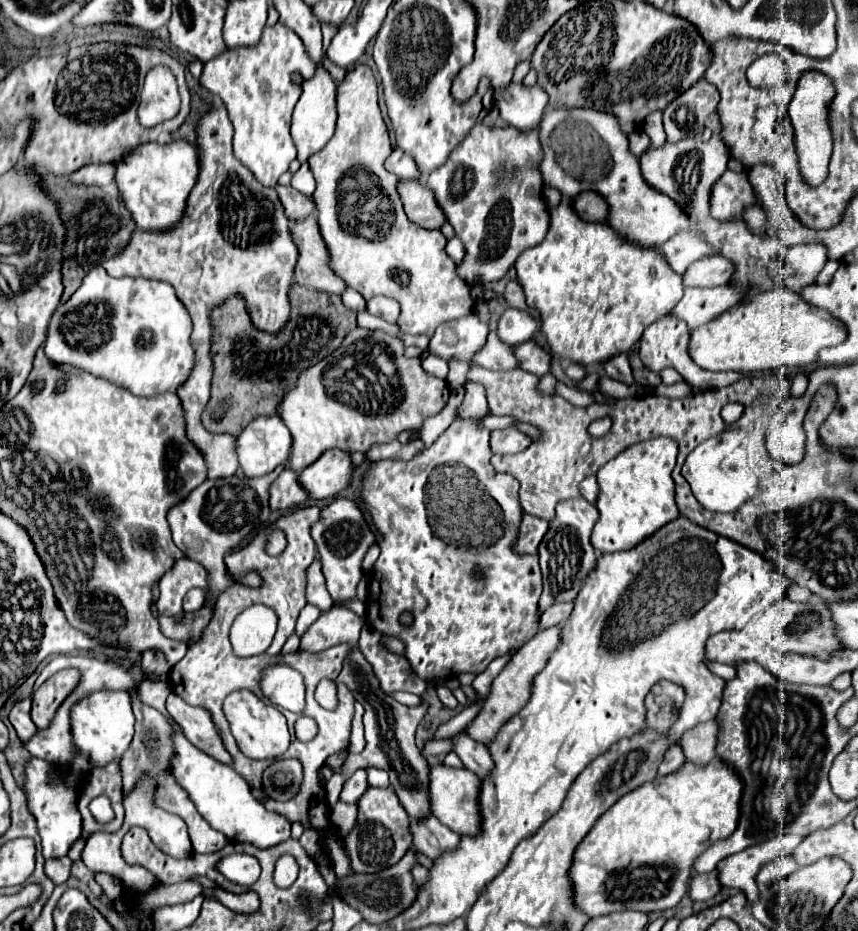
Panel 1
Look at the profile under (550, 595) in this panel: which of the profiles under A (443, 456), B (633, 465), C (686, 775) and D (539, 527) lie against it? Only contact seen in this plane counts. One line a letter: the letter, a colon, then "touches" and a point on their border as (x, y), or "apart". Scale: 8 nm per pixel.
A: touches (541, 585)
B: touches (592, 530)
C: apart
D: touches (542, 539)

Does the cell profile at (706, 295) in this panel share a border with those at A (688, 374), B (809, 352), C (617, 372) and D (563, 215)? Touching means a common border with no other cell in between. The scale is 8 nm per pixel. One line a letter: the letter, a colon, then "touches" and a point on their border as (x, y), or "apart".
A: touches (681, 319)
B: touches (718, 314)
C: apart
D: touches (679, 300)

